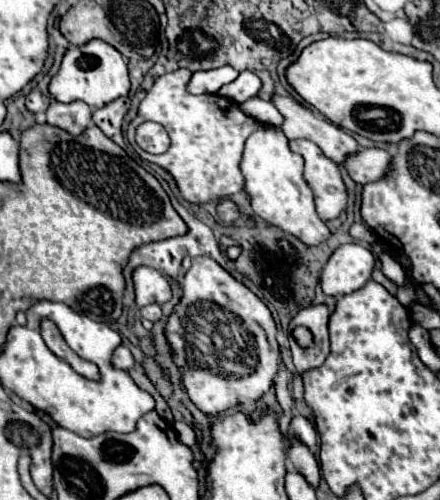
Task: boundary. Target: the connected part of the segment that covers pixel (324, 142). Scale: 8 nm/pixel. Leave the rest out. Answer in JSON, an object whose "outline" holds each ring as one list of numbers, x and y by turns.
{"outline":[[274,96,272,102,284,116,282,132,286,134,286,138,306,138,314,142,324,156,340,166,346,162,348,156,358,152,358,142,346,130,338,128,324,116,314,114,310,108,298,104,294,98]]}

